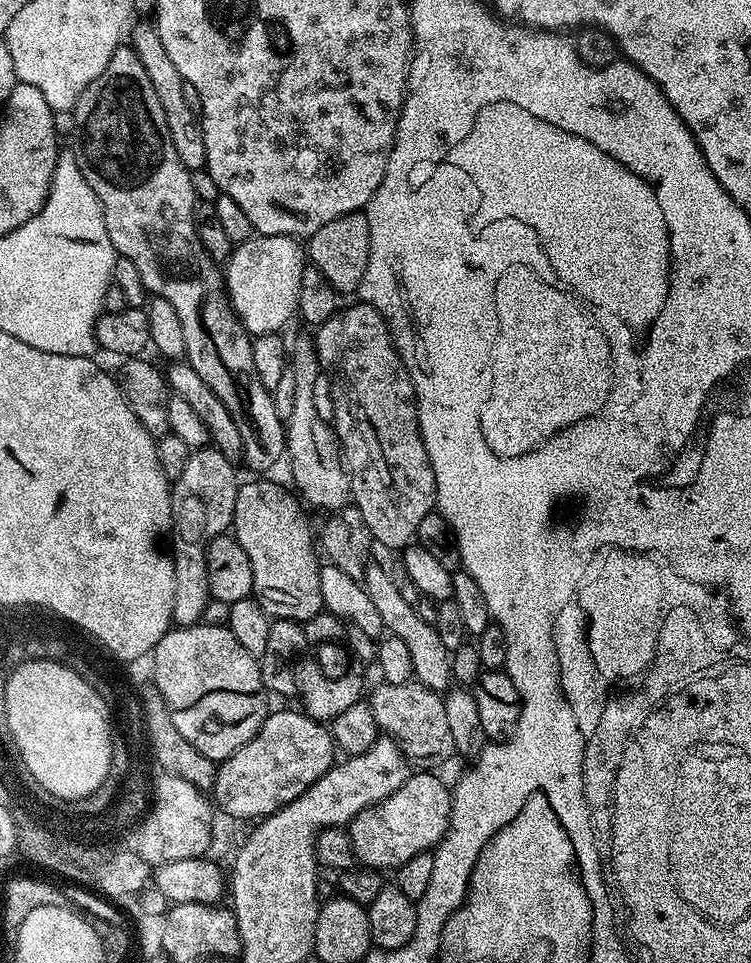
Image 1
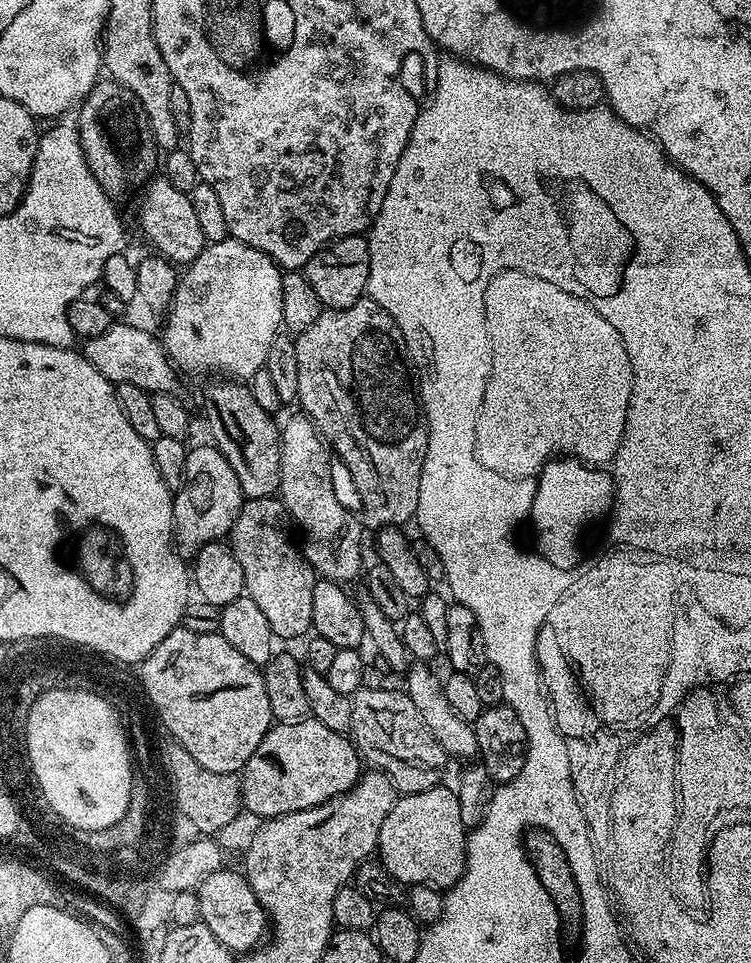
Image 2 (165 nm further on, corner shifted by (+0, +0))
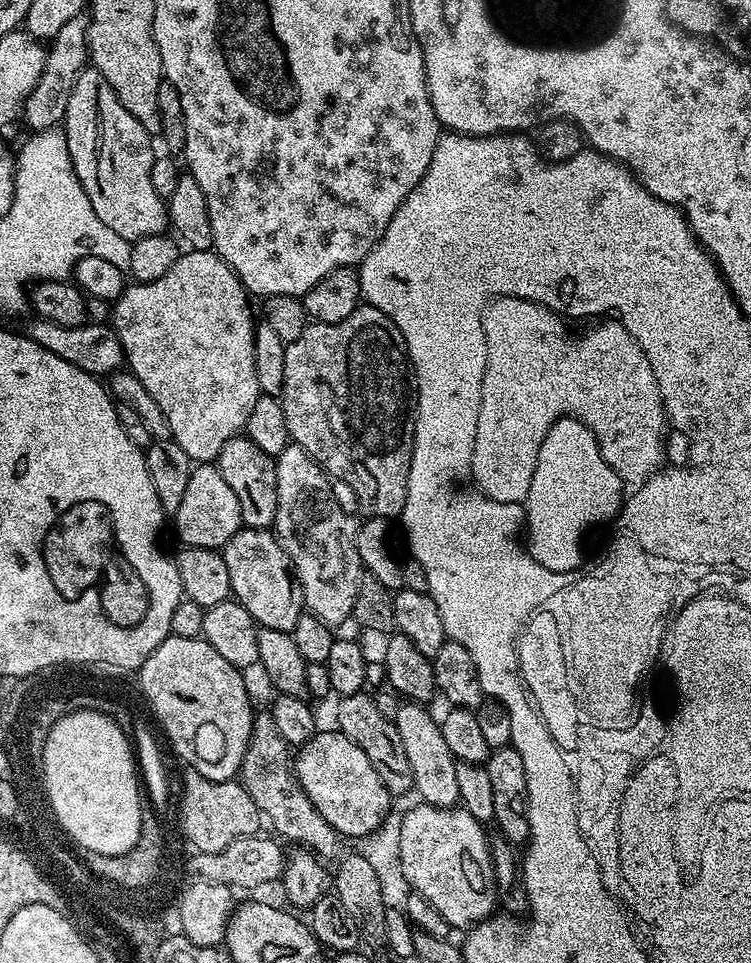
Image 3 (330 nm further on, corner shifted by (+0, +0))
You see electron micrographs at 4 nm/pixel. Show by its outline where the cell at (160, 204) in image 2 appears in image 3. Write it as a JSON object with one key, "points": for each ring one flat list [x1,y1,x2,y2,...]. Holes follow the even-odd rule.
{"points":[[89,66,82,69,78,74,78,82,74,82,74,94,70,94,70,106,66,106,62,131,66,138,68,153,72,159,74,174,78,178,82,190,86,190,86,198,90,198,90,206,94,206,94,214,98,214,98,218,102,218,102,223,105,226,110,226,110,230,114,230,114,234,122,234,122,238,131,241,150,238,150,234,165,234,166,229,169,227,168,206,165,197,160,196,158,190,154,190,154,185,150,182,150,166,154,166,158,155,157,149,152,149,153,137,142,126,142,122,138,122,138,118,134,118,134,114,130,114,130,110,126,110,126,106,122,106,122,102,118,102,118,94,114,94,110,82,106,82,106,78,102,78,102,74,97,68]]}

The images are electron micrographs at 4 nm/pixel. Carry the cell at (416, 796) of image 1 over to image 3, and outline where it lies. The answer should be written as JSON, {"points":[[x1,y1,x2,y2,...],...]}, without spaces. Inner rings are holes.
{"points":[[413,803,412,808,402,818,401,834,401,866,411,891,430,898,442,918,453,928,467,929,469,926,481,924,493,915,498,908,498,893,490,836,487,836,485,825,480,824,466,809,456,806,436,808,433,804]]}

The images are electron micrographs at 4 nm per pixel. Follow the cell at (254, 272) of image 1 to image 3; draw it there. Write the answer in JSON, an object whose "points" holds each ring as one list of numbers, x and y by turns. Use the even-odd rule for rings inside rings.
{"points":[[188,250,181,254,178,262,174,262,174,266,170,266,170,270,166,270,166,274,162,274,162,278,154,278,154,282,145,284,129,283,125,287,124,293,112,304,110,327,124,347,127,371,135,374,138,382,142,382,142,386,146,386,150,398,154,398,154,402,158,402,162,414,166,414,166,422,170,422,171,440,178,446,182,446,182,450,186,450,188,457,195,463,215,461,222,448,226,446,226,442,230,442,230,438,244,432,246,422,250,418,251,412,254,411,254,402,258,402,258,398,262,395,258,386,258,374,254,374,254,334,257,321,252,320,251,302,253,303,244,284,236,277,232,267,221,256,216,255,215,251,193,252]]}

